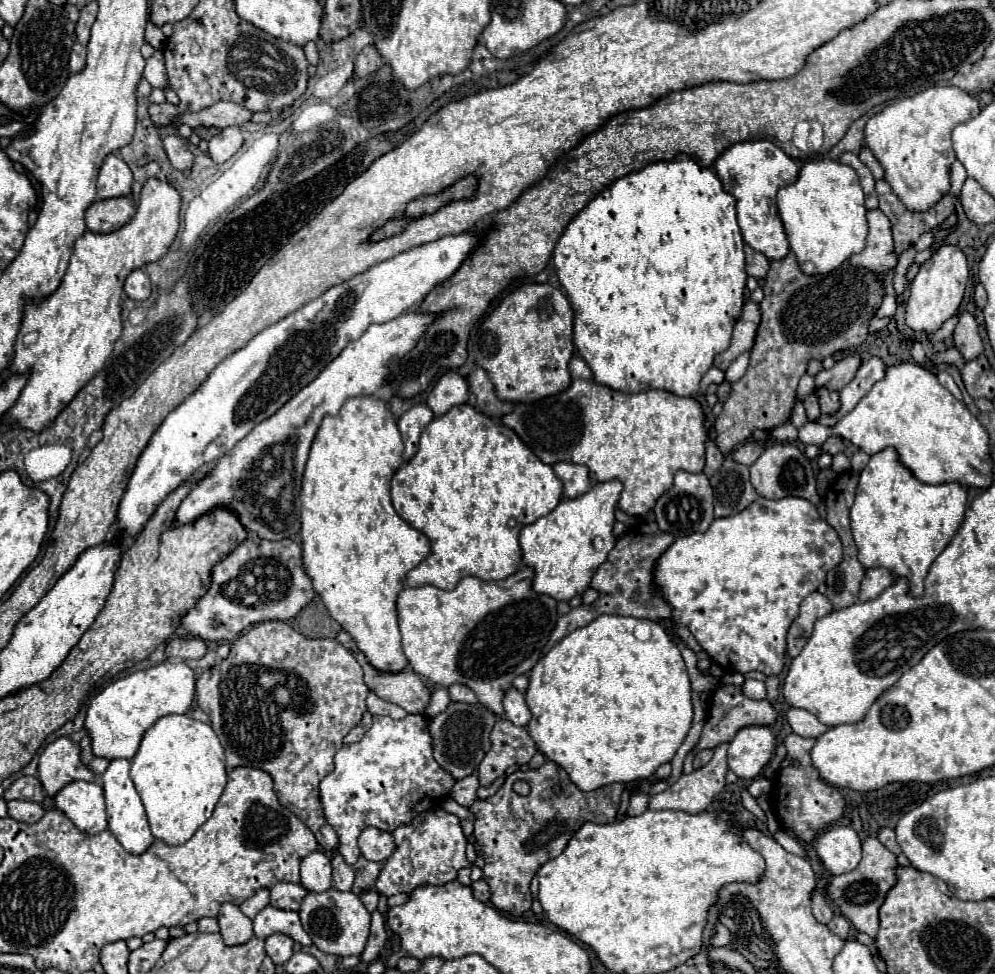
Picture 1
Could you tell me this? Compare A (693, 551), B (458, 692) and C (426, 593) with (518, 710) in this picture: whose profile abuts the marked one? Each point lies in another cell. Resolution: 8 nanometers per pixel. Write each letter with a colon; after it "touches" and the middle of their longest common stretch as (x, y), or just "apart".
A: apart
B: apart
C: touches (502, 702)

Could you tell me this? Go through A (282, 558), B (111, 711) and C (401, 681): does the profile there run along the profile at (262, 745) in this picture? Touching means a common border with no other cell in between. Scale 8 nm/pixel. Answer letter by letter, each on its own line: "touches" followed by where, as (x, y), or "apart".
A: touches (257, 623)
B: touches (195, 688)
C: touches (357, 660)

